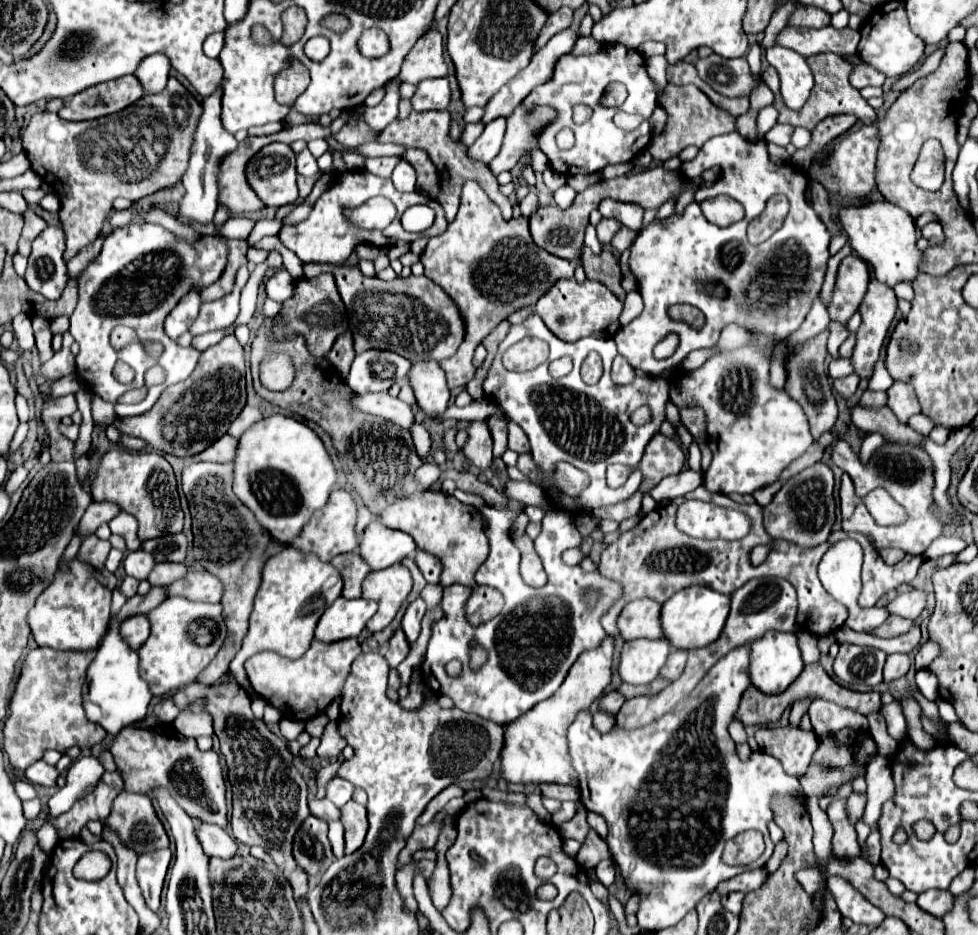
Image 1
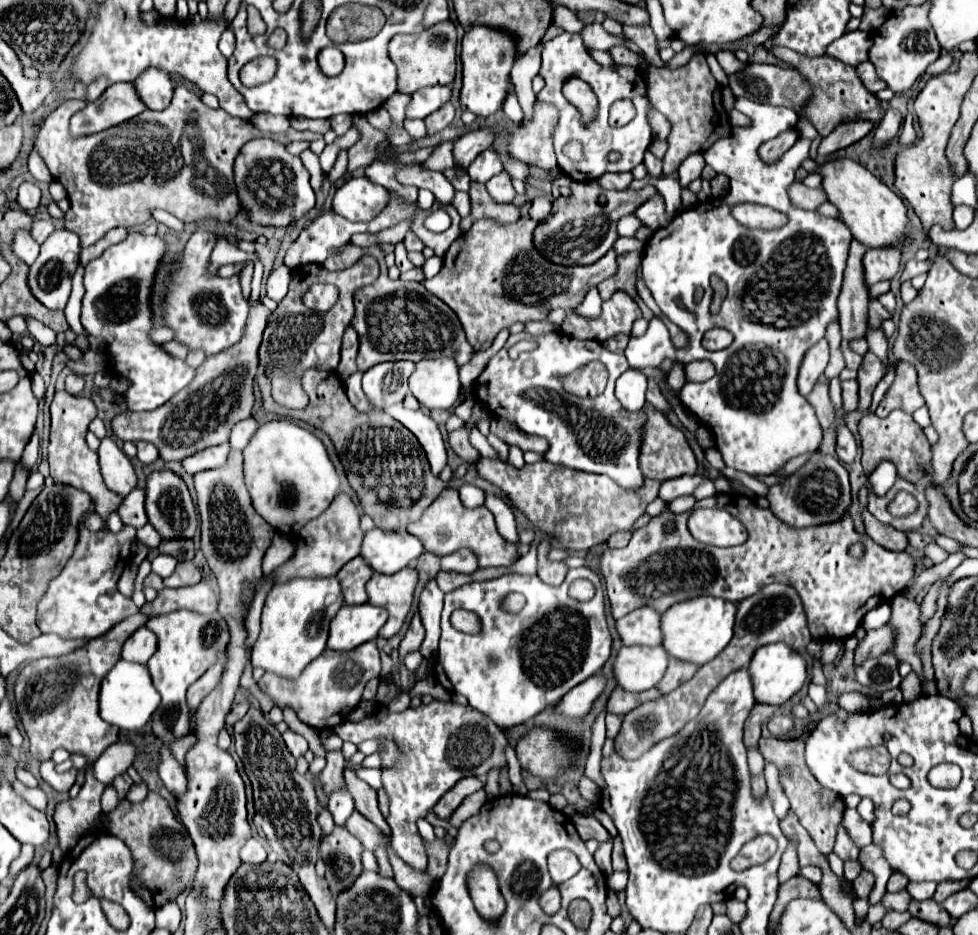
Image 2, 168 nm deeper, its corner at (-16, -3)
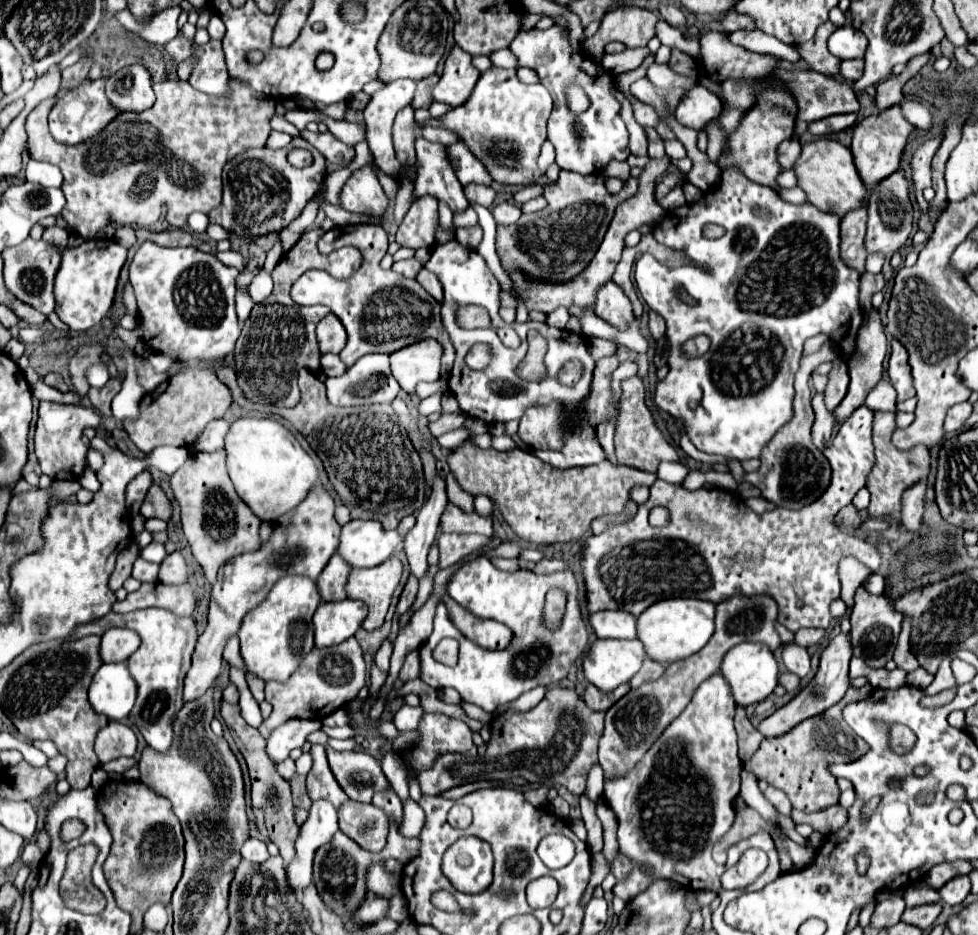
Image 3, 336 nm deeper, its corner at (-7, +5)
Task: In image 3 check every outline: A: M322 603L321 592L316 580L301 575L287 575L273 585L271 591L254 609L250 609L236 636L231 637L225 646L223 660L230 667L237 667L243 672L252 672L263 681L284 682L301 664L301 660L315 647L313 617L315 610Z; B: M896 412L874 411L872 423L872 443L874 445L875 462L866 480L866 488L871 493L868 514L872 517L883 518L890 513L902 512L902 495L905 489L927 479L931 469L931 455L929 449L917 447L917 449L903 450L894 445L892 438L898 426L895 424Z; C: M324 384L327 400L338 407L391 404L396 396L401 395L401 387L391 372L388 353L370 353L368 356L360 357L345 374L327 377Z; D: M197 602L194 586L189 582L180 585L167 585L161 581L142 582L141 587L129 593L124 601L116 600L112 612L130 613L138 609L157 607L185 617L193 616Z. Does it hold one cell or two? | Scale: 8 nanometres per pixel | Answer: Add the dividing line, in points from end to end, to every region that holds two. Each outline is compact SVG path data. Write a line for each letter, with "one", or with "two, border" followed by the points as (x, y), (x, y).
A: two, border (237, 635), (239, 654), (242, 657), (246, 671)
B: one
C: one
D: one

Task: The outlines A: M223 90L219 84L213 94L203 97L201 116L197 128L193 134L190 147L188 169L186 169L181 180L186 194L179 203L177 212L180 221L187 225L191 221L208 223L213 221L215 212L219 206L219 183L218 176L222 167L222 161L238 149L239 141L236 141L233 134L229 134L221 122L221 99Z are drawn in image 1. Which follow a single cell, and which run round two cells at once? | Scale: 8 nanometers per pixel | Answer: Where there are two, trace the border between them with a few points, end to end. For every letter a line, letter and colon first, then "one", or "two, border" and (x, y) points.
A: one

